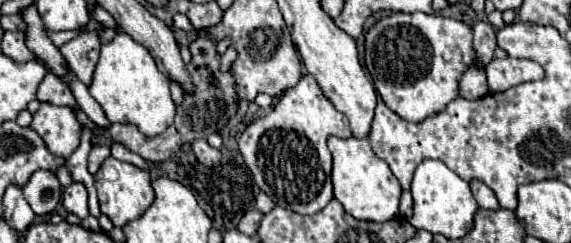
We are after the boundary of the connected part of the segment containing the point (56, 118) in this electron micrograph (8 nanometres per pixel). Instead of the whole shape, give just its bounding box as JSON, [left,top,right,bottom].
[31,102,81,158]

